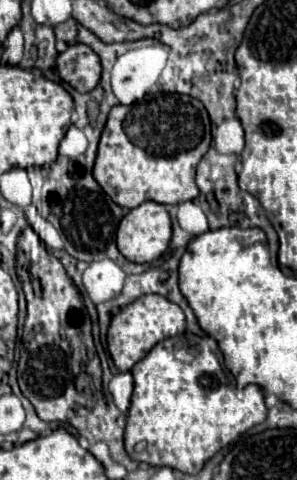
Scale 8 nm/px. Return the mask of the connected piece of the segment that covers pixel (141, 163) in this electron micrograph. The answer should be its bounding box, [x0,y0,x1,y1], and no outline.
[94,93,210,209]

